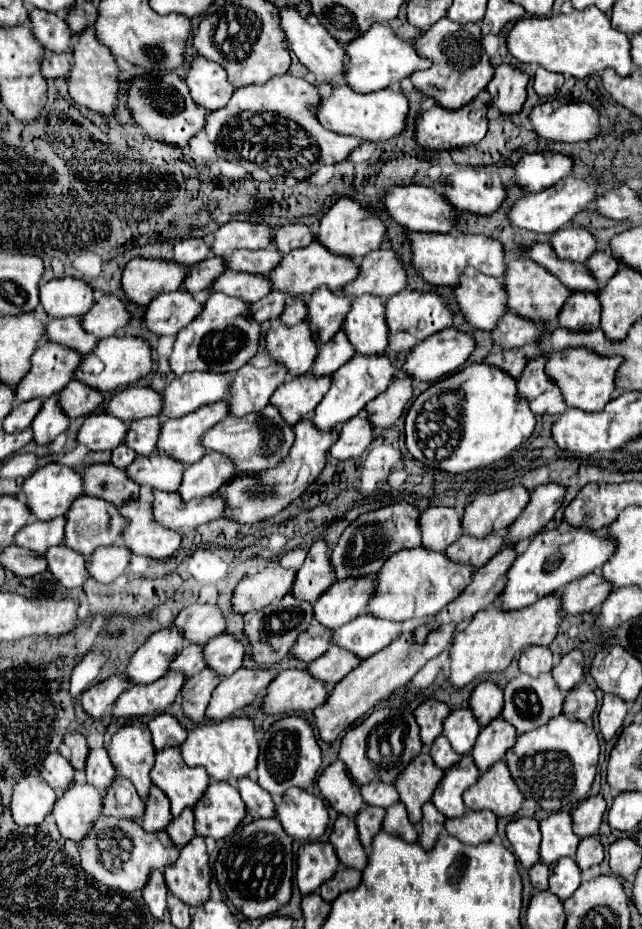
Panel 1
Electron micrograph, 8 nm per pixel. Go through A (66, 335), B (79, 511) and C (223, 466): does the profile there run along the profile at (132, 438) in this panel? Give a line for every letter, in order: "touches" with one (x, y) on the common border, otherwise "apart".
A: apart
B: apart
C: apart

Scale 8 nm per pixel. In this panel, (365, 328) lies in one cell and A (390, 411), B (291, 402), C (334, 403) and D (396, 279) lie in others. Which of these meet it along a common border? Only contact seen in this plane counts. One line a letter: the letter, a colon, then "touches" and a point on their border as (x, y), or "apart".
A: apart
B: apart
C: touches (369, 354)
D: touches (368, 294)

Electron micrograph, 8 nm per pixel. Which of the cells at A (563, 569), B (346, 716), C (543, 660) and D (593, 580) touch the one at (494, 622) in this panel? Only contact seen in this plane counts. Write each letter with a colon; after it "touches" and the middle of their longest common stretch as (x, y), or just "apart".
A: touches (524, 607)
B: touches (451, 640)
C: touches (532, 646)
D: touches (558, 606)

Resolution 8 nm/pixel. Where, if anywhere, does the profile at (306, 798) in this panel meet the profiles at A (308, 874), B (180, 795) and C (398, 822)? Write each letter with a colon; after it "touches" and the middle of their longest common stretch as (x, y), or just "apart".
A: touches (311, 842)
B: apart
C: apart

